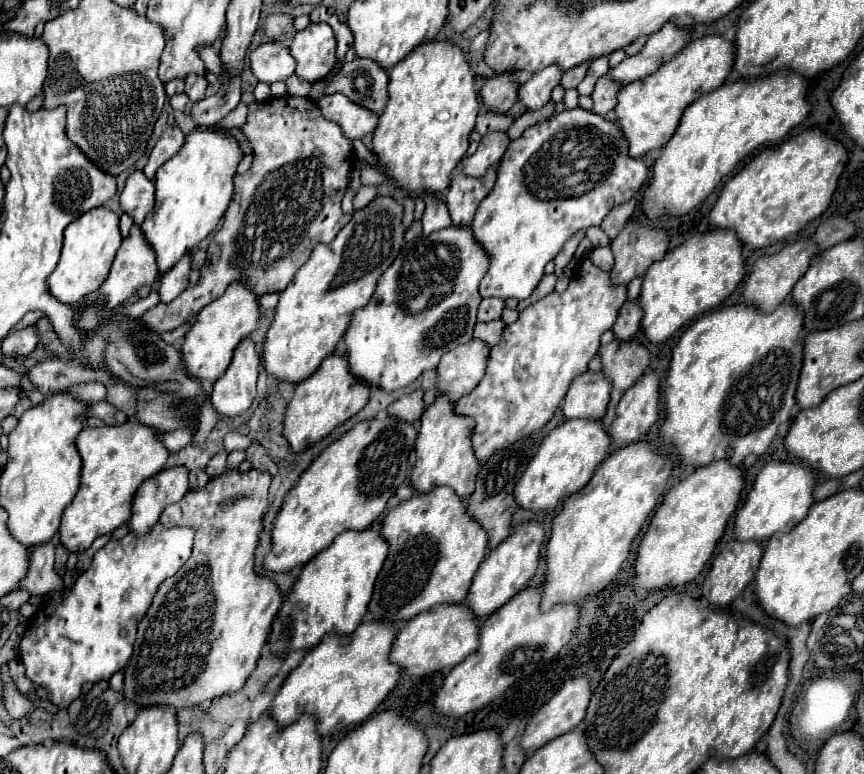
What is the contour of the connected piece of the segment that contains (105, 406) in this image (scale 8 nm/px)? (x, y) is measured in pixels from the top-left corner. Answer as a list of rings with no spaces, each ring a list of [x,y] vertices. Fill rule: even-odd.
[[[92,403],[92,407],[88,410],[88,417],[100,417],[106,425],[118,425],[118,423],[124,423],[128,417],[122,413],[122,411],[116,411],[112,409],[110,403]]]

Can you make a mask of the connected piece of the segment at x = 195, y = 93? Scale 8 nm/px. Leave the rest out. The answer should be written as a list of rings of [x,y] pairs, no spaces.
[[[188,75],[184,81],[186,81],[184,93],[190,97],[190,101],[194,101],[194,103],[200,101],[204,97],[204,93],[206,93],[206,87],[208,87],[206,79],[200,77],[200,75]]]

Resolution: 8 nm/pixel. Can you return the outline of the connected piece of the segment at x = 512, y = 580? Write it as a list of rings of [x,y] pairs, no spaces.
[[[526,521],[520,523],[514,533],[496,547],[496,551],[490,551],[482,565],[478,567],[470,593],[466,597],[468,605],[476,613],[478,619],[488,617],[496,609],[500,609],[508,599],[512,599],[536,573],[538,559],[540,559],[540,545],[544,541],[544,525],[540,521]]]

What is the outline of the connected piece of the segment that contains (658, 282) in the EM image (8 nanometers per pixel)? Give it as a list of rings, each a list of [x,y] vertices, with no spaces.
[[[708,229],[674,247],[664,259],[652,263],[644,275],[640,307],[644,309],[642,329],[652,343],[666,341],[676,329],[692,323],[706,311],[718,307],[738,289],[746,275],[742,243],[734,231]]]

